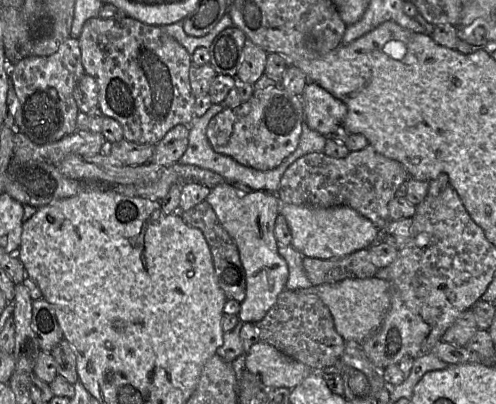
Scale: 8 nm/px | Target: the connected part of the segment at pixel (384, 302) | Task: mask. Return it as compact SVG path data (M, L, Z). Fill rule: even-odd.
M376 277L367 279L346 279L335 284L298 289L301 294L315 294L328 307L335 330L347 341L362 343L381 326L390 307L390 283Z

